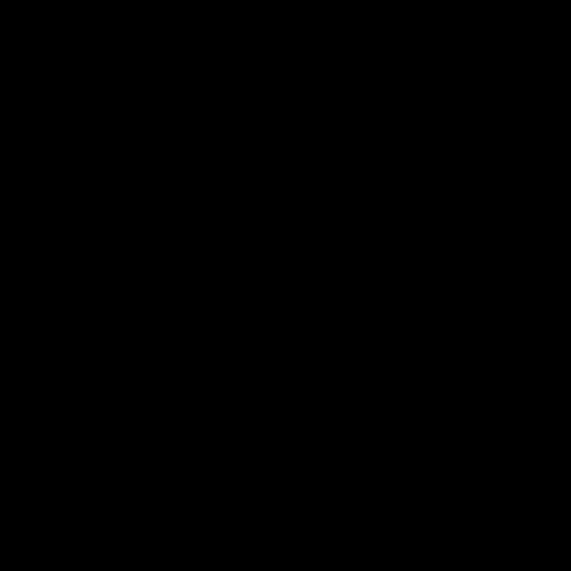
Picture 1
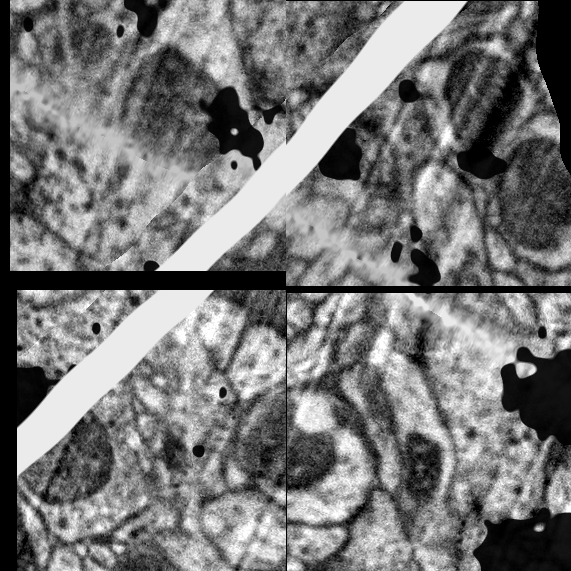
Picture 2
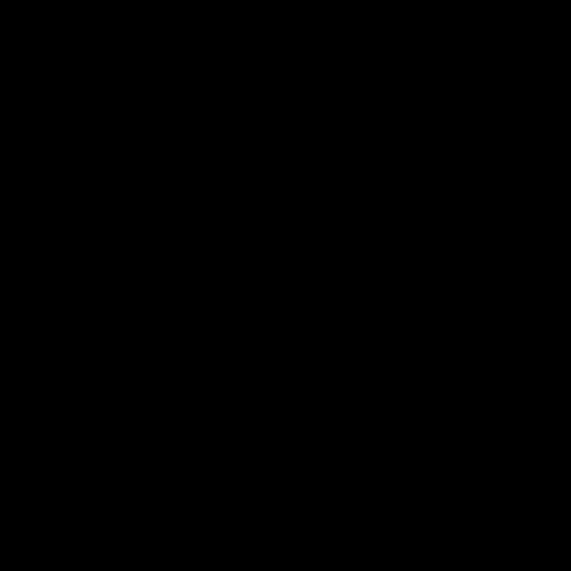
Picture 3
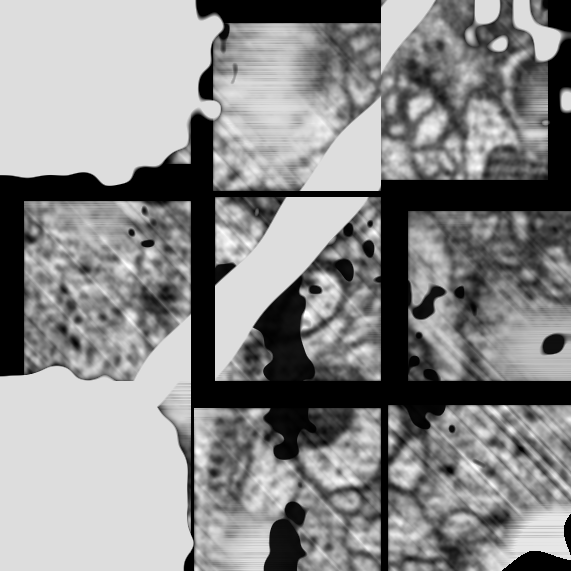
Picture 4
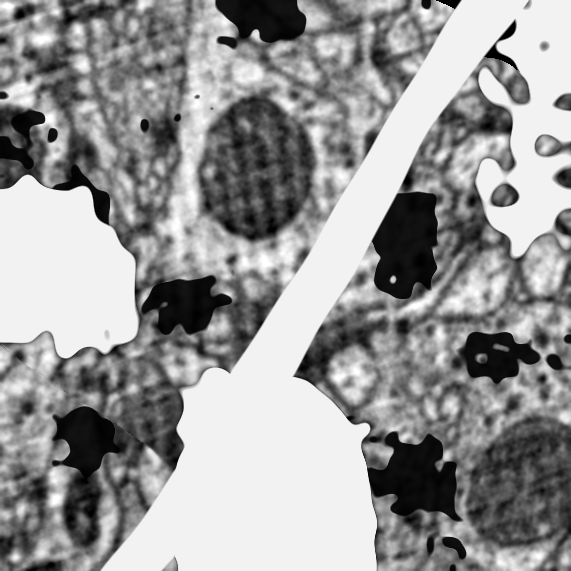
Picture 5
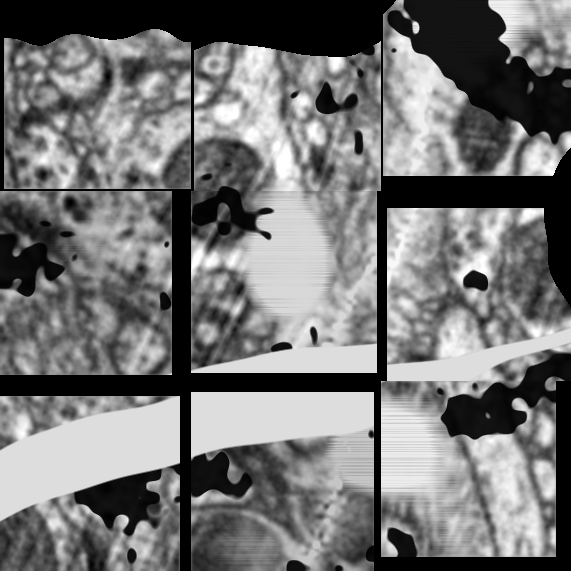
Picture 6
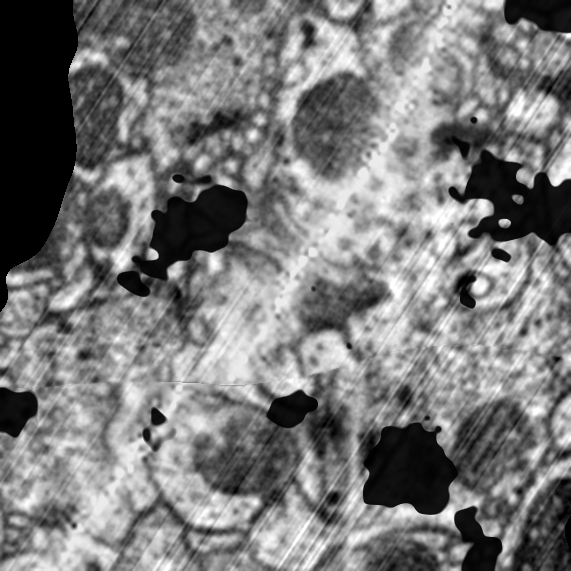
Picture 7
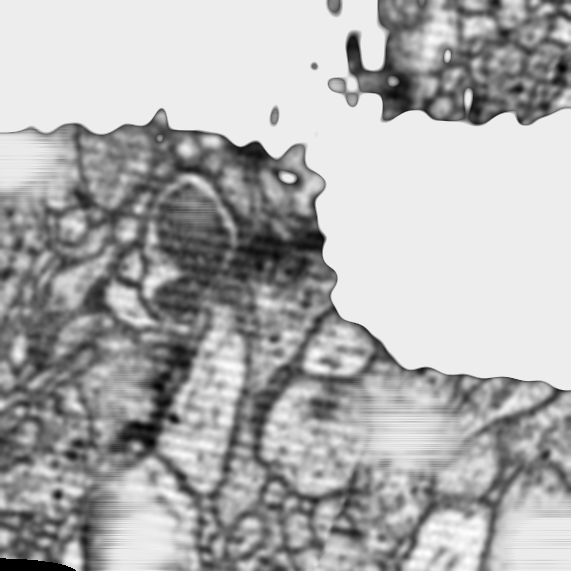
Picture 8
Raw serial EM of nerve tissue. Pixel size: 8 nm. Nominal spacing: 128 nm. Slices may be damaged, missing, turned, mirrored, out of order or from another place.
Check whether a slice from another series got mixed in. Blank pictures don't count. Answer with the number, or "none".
none

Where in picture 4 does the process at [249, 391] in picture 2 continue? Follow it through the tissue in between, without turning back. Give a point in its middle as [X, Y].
[319, 301]

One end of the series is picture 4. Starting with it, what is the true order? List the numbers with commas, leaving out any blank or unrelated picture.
4, 7, 2, 5, 6, 8

